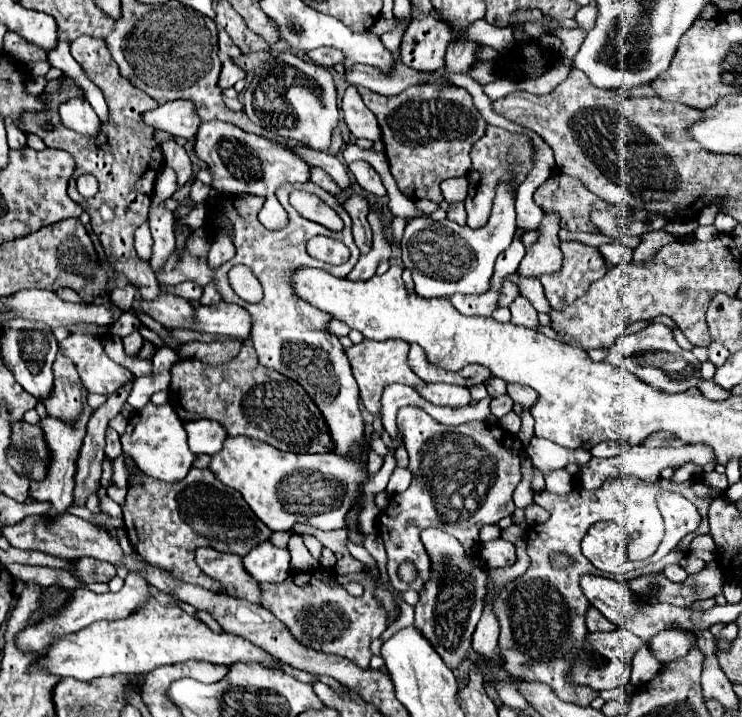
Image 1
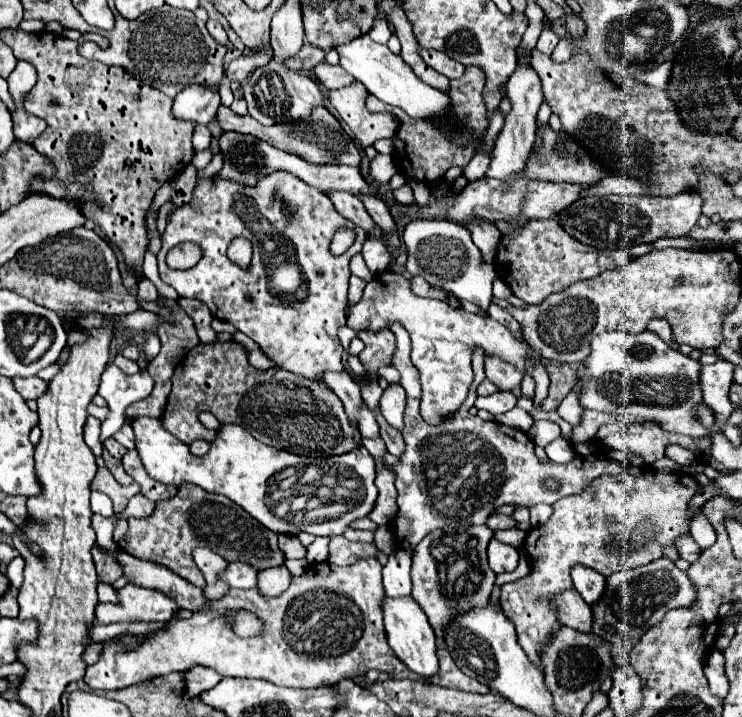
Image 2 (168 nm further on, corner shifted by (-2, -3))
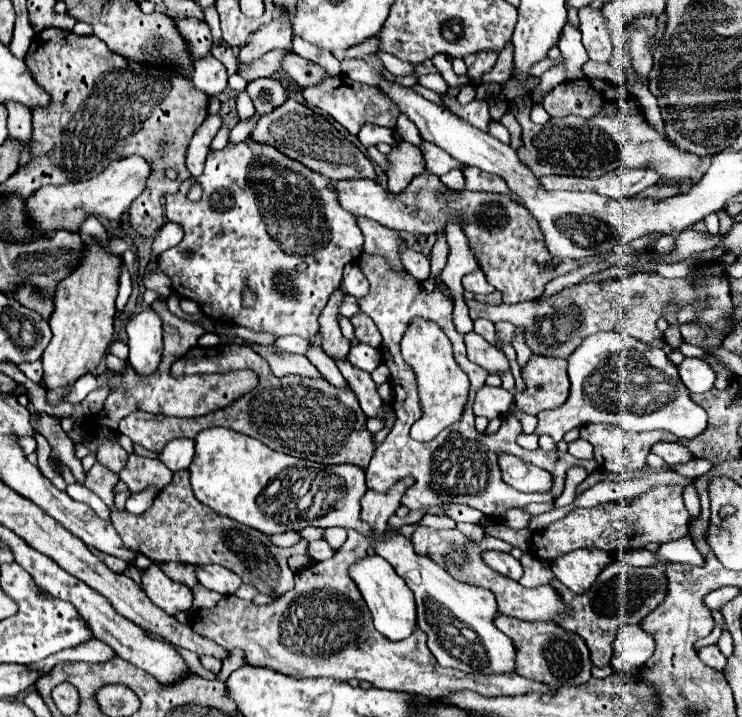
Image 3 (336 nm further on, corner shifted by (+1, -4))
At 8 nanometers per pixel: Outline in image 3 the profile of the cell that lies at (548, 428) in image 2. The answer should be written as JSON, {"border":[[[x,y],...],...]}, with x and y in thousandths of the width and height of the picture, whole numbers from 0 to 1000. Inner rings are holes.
{"border":[[[806,463],[806,466],[801,466],[801,469],[792,469],[792,471],[790,471],[790,474],[774,488],[774,494],[765,499],[765,524],[768,524],[768,552],[765,552],[765,558],[763,558],[757,566],[752,566],[752,569],[733,572],[733,575],[725,577],[725,594],[722,594],[722,600],[720,600],[722,608],[739,605],[739,608],[744,608],[747,616],[755,616],[755,614],[760,611],[760,605],[763,605],[765,600],[776,597],[776,594],[787,594],[787,591],[795,591],[795,589],[817,589],[817,591],[838,594],[838,597],[844,597],[844,600],[849,600],[849,603],[898,600],[898,603],[911,605],[914,611],[935,611],[935,608],[946,605],[946,603],[951,600],[951,594],[954,594],[954,577],[951,577],[951,572],[949,572],[946,566],[941,566],[941,563],[930,555],[927,541],[919,536],[919,530],[916,530],[916,524],[914,524],[914,513],[911,513],[911,508],[906,508],[906,505],[900,502],[898,491],[895,491],[892,485],[879,485],[879,483],[873,483],[873,480],[865,480],[865,477],[860,477],[860,474],[852,471],[852,469],[833,466],[833,463]]]}

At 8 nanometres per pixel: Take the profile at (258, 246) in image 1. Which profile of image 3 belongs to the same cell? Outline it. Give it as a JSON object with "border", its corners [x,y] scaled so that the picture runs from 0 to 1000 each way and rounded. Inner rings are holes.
{"border":[[[334,192],[321,204],[283,209],[275,240],[264,251],[275,262],[270,282],[256,282],[251,276],[261,254],[261,248],[256,248],[237,271],[226,273],[221,285],[226,310],[237,310],[248,318],[245,338],[213,357],[213,371],[232,391],[235,410],[264,418],[272,435],[296,452],[329,455],[342,463],[369,466],[372,471],[396,466],[426,474],[431,469],[431,435],[442,424],[445,410],[458,402],[461,374],[485,360],[491,338],[485,318],[480,315],[480,301],[458,290],[453,271],[447,268],[447,254],[410,234],[404,226],[391,223],[380,212],[372,212],[372,206],[345,201]],[[251,349],[261,351],[253,363],[245,360]],[[383,379],[391,385],[388,404],[375,393],[375,385]],[[329,396],[348,410],[342,430],[329,430],[323,421]]]}

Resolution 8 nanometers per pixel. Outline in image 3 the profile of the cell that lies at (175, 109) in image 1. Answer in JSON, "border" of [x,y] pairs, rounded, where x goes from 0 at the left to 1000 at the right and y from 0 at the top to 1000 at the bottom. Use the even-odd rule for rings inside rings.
{"border":[[[286,75],[267,81],[259,100],[259,120],[278,134],[296,131],[307,120],[305,95]]]}

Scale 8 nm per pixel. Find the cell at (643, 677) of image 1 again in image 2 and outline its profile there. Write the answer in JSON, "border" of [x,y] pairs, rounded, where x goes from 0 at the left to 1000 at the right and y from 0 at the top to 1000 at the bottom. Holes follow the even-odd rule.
{"border":[[[775,788],[770,794],[770,808],[772,808],[772,819],[780,824],[780,830],[794,844],[807,838],[807,833],[813,830],[815,805],[810,799],[805,799],[802,794],[794,794],[794,791],[786,791],[786,788]]]}

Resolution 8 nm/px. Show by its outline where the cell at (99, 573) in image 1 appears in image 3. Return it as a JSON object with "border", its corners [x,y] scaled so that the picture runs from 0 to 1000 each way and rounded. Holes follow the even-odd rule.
{"border":[[[124,764],[124,770],[148,792],[148,795],[154,795],[156,801],[164,801],[170,792],[173,792],[173,787],[167,784],[167,781],[162,781],[162,778],[154,778],[154,775],[148,775],[148,773],[140,773],[140,770],[132,770],[132,767],[127,767]]]}

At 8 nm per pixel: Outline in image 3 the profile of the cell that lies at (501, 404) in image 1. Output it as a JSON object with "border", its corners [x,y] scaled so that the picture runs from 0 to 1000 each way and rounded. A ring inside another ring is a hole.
{"border":[[[650,538],[647,547],[642,550],[639,558],[639,577],[642,580],[655,580],[658,586],[663,583],[679,583],[693,561],[693,550],[679,544],[679,541],[660,541]]]}

